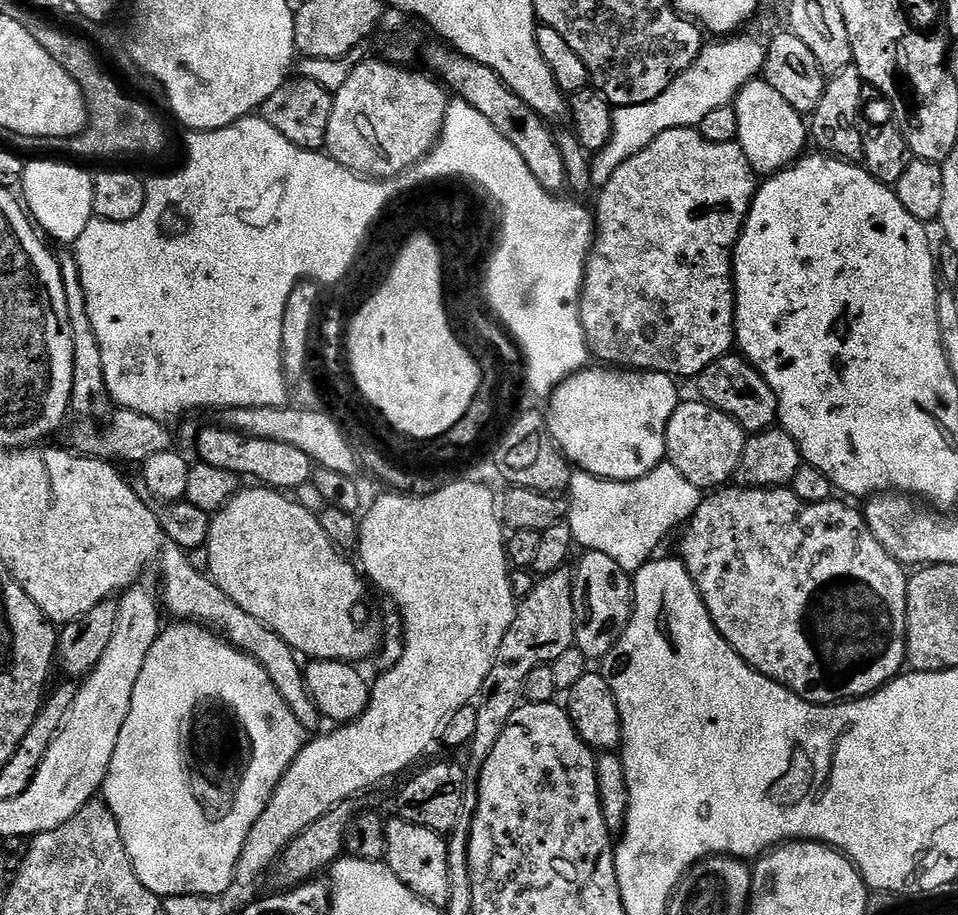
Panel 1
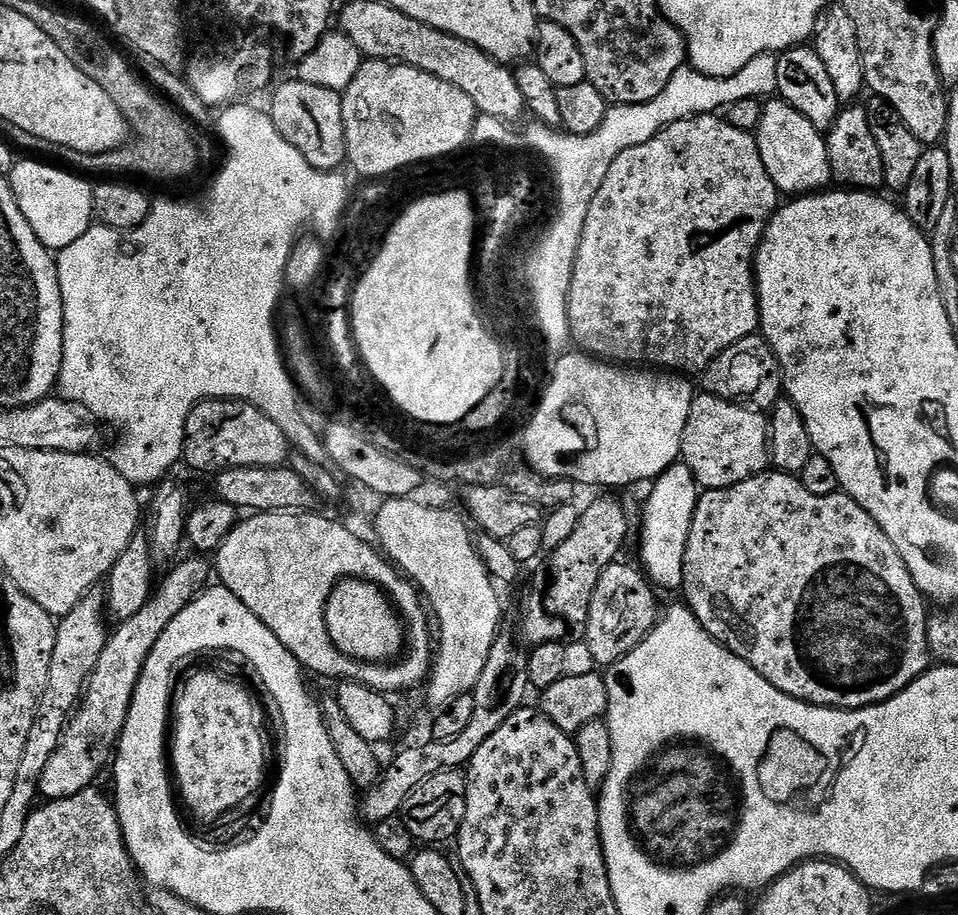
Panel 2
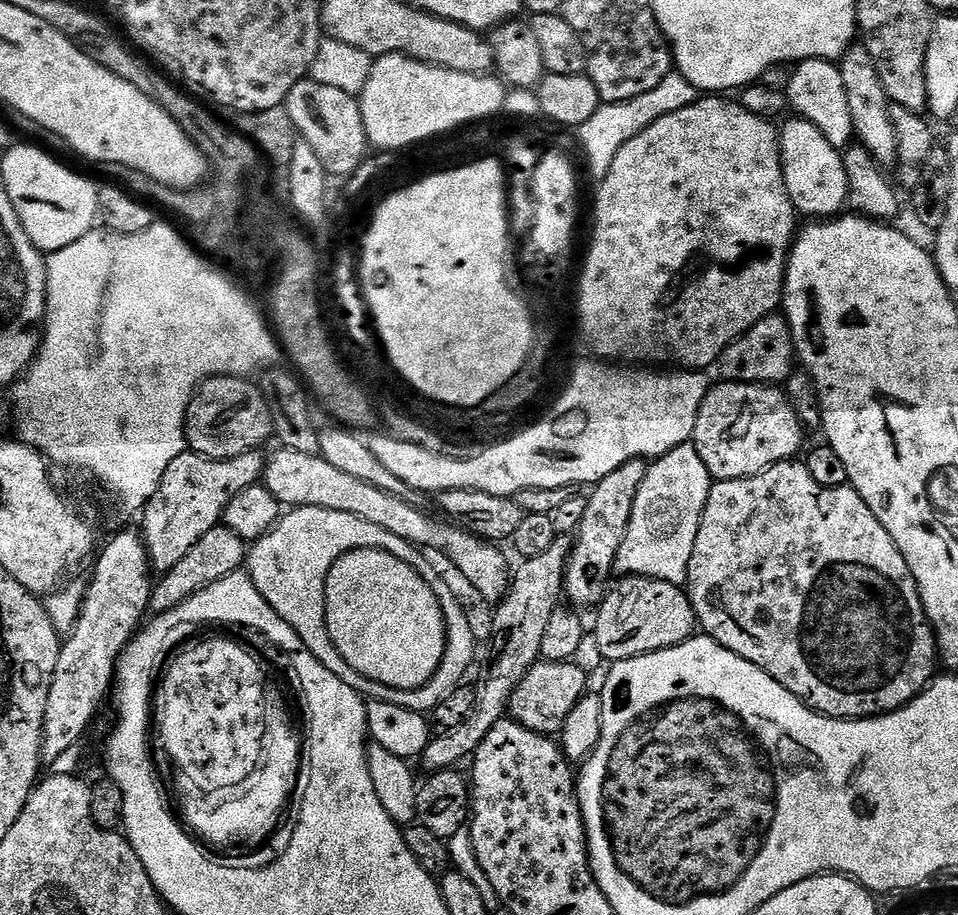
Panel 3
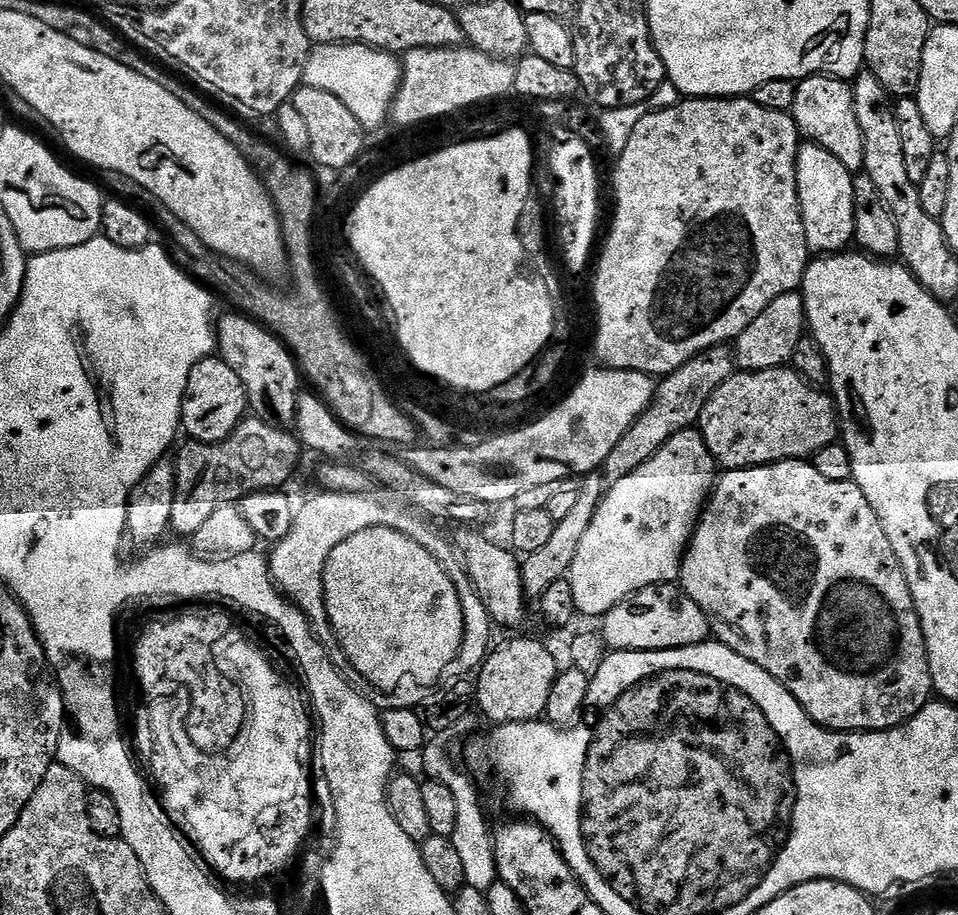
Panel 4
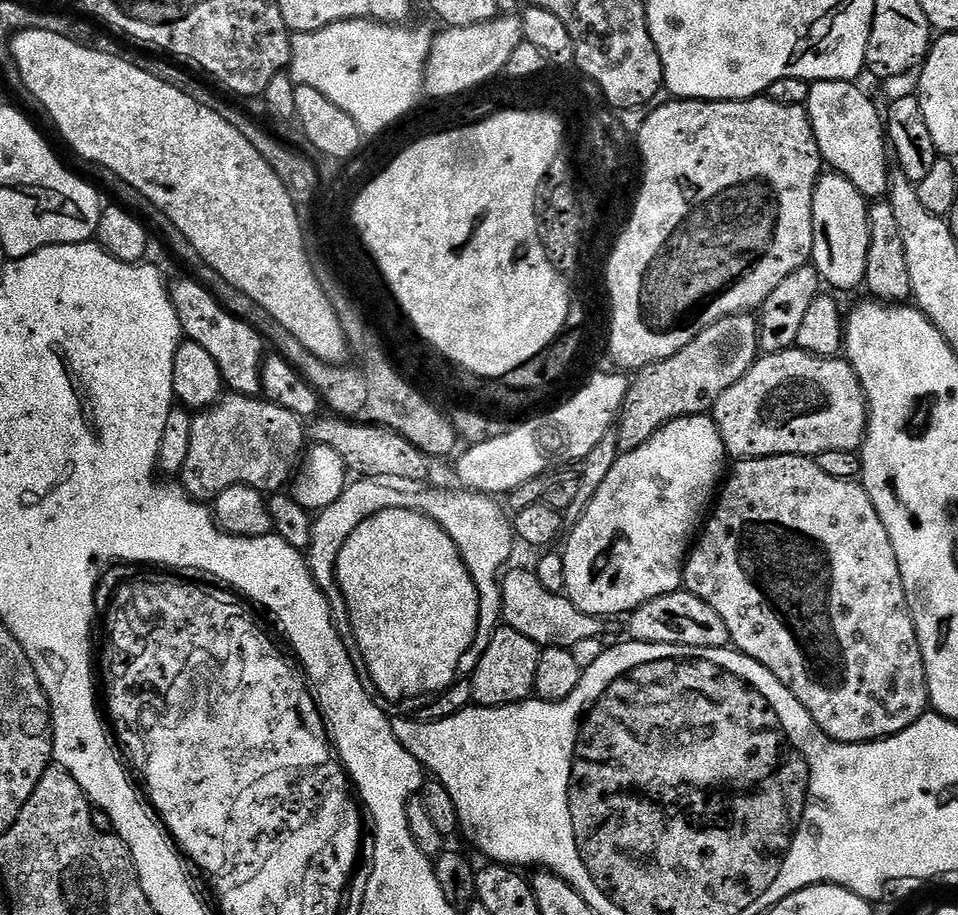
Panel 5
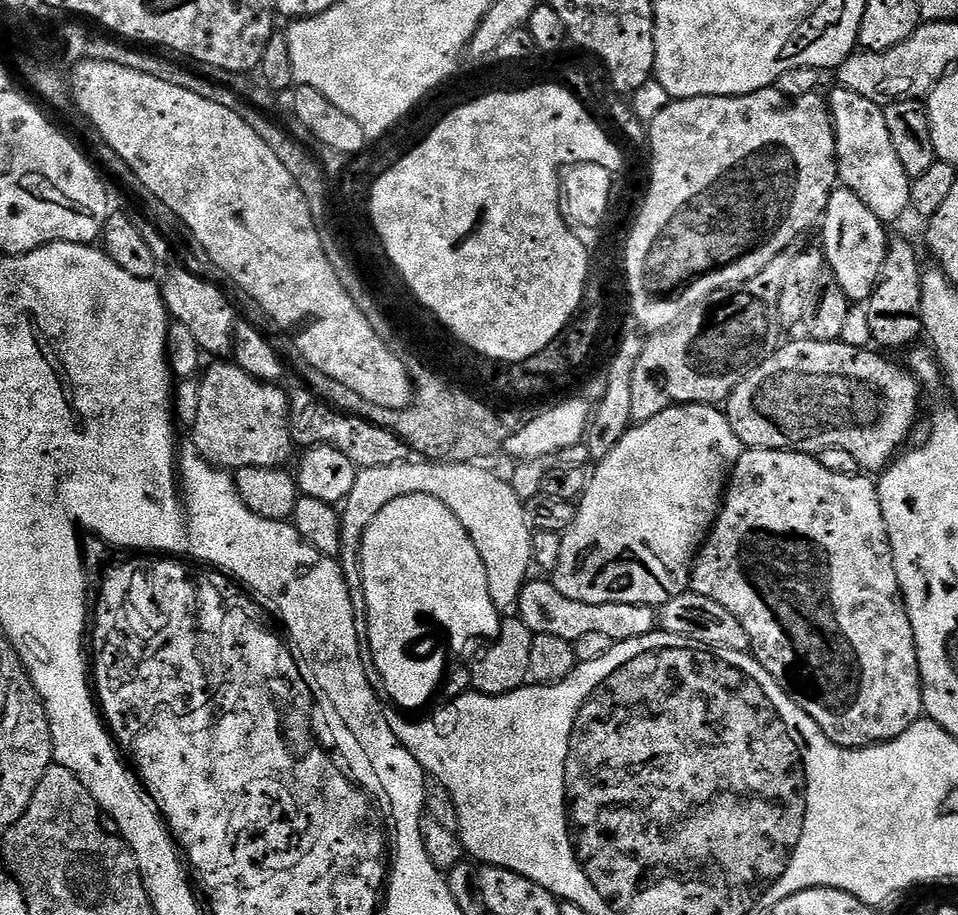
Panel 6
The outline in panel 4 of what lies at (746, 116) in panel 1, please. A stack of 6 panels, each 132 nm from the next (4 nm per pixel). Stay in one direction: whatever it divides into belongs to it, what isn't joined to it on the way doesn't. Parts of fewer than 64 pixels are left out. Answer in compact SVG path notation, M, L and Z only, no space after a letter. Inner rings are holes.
M811 142L800 145L796 159L798 202L802 226L806 230L809 253L839 254L853 243L854 234L854 176L822 146Z

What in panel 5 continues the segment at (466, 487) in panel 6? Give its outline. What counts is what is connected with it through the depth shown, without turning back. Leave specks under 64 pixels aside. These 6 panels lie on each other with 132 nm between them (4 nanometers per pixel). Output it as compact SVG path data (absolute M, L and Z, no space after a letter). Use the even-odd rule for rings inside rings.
M356 478L344 487L338 502L330 502L315 517L312 526L312 545L306 550L308 568L316 584L322 590L324 597L332 608L332 619L337 628L351 629L350 614L346 606L346 598L336 581L338 554L342 554L342 546L346 546L346 538L366 522L374 514L382 510L414 510L423 512L431 520L437 520L450 534L454 546L462 554L466 566L470 570L470 578L474 578L474 586L480 599L478 614L478 630L470 650L462 654L462 662L458 662L458 674L461 677L471 677L472 671L478 666L482 654L486 654L486 646L490 646L490 638L501 627L504 611L502 610L502 590L500 582L502 573L509 567L508 559L512 556L514 545L514 524L509 513L503 507L495 504L491 495L471 490L447 492L444 488L424 488L428 486L401 486L388 478Z

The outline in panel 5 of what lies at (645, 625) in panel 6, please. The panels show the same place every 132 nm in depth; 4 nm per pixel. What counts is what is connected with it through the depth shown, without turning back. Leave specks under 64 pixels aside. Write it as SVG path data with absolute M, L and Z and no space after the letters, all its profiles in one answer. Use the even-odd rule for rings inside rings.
M509 567L503 573L500 589L504 611L503 623L539 644L541 649L573 648L586 638L600 638L605 635L605 621L601 617L578 610L578 606L574 606L574 602L569 600L567 595L546 590L546 586L538 582L535 571L528 569L527 572L524 568Z

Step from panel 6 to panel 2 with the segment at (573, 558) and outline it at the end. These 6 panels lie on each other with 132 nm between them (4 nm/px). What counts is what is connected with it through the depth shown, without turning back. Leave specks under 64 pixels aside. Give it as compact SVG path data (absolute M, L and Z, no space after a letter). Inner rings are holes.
M682 462L671 464L660 476L657 476L652 488L648 492L648 501L644 504L644 521L640 524L640 560L642 571L649 581L657 589L676 588L683 589L684 586L684 559L686 558L686 542L690 538L690 526L694 518L696 502L700 499L702 492L696 483L694 474Z

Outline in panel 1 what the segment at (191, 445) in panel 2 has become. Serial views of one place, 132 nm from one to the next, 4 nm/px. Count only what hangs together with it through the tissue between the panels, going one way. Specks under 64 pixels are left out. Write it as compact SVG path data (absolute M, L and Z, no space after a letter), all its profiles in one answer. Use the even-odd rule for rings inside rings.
M217 426L204 428L196 440L199 463L218 466L230 470L241 478L253 476L253 481L273 490L295 490L298 486L311 481L314 465L309 456L302 454L298 446L286 446L286 442L274 442L266 438L243 436L233 428Z

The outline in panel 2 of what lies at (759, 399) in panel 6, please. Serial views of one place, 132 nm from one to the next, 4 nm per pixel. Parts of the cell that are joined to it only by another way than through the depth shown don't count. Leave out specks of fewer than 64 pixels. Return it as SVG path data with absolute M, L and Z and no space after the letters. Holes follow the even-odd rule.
M697 395L682 434L680 455L701 489L729 488L738 482L746 482L746 478L757 476L770 464L767 415L733 400Z

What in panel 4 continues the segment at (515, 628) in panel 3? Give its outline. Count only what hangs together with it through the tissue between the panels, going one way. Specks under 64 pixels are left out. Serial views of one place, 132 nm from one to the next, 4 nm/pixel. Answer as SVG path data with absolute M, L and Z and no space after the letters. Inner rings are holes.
M599 471L589 472L578 484L578 499L574 502L574 507L569 511L567 518L562 518L554 526L554 534L550 537L550 542L546 546L541 546L534 550L532 556L523 557L520 573L524 583L524 595L529 598L539 598L546 594L546 589L553 582L565 579L570 566L574 562L574 554L578 554L578 546L582 543L583 536L586 535L586 529L590 527L590 522L594 522L594 514L598 506L604 501L606 491L606 481Z

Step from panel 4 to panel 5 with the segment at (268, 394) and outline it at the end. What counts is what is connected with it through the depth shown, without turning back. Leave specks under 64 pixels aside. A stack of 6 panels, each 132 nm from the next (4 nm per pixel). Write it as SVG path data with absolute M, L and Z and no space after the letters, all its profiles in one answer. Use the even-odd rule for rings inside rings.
M191 279L171 281L170 284L172 305L178 314L181 333L187 339L198 342L198 346L203 346L210 353L210 358L214 358L214 362L218 362L218 370L222 374L225 385L235 395L260 396L262 392L262 370L266 359L266 351L264 352L265 337L247 320L240 319L239 316L225 309L224 305L212 295L211 291L199 279Z

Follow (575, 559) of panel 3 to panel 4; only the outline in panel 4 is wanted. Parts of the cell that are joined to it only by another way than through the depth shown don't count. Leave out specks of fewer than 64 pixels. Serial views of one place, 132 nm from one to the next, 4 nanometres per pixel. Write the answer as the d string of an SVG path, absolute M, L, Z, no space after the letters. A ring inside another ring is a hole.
M721 346L698 354L690 362L678 366L678 370L663 377L656 384L656 392L646 411L632 423L630 430L626 430L618 446L610 450L602 469L605 481L613 482L626 478L626 474L638 470L642 462L646 462L658 450L662 450L662 446L671 436L699 425L702 410L706 402L710 402L714 390L718 390L718 386L722 386L722 382L729 380L736 371L733 349Z

